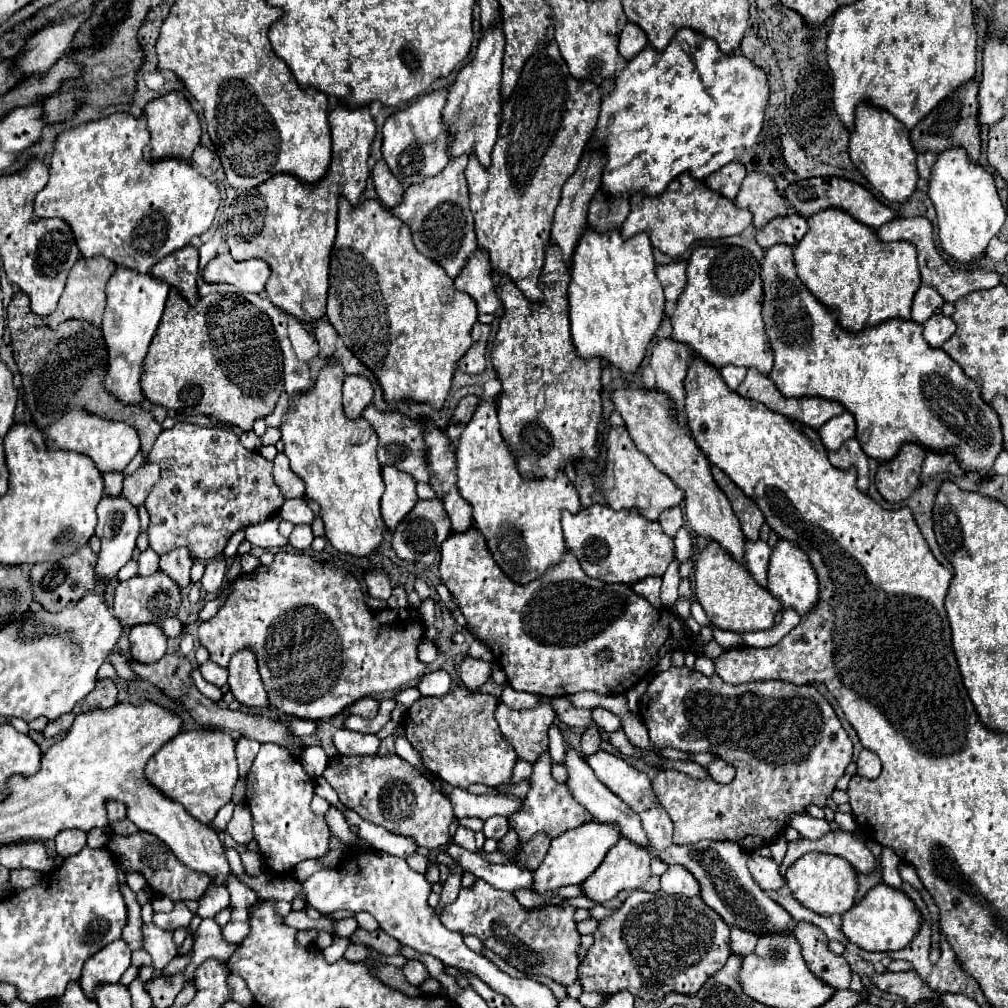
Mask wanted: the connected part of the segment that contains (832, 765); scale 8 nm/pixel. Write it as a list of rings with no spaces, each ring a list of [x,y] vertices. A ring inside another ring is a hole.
[[[686,666],[660,672],[648,684],[640,700],[640,716],[650,730],[656,752],[676,748],[684,752],[710,752],[736,766],[734,782],[720,788],[704,788],[698,794],[656,794],[674,824],[674,844],[696,844],[698,840],[732,840],[752,852],[776,838],[788,824],[792,812],[804,812],[808,804],[824,806],[836,782],[852,762],[852,740],[842,728],[828,700],[814,686],[794,686],[780,680],[746,682],[730,686],[720,676],[704,676]]]

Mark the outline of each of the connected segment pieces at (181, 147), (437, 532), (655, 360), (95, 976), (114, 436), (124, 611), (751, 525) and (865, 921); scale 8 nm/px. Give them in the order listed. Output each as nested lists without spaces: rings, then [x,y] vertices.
[[[172,90],[160,98],[154,98],[144,108],[148,130],[150,130],[150,144],[144,148],[146,160],[158,160],[158,158],[184,158],[190,160],[194,146],[200,142],[200,122],[198,114],[192,110],[186,96],[178,90]]]
[[[438,498],[418,500],[414,510],[398,524],[394,538],[392,538],[392,548],[402,560],[422,562],[422,564],[430,566],[434,562],[436,554],[440,552],[440,544],[448,538],[450,532],[452,532],[450,518],[446,516],[446,512],[442,512],[442,502],[438,502]]]
[[[664,338],[656,342],[652,348],[652,356],[650,356],[650,366],[656,374],[658,390],[664,390],[666,394],[670,394],[682,418],[684,418],[682,380],[686,376],[690,358],[692,358],[692,350],[686,344],[678,344],[672,338]]]
[[[124,940],[110,942],[106,948],[90,956],[90,960],[86,960],[84,964],[80,978],[86,996],[94,1000],[94,986],[118,982],[128,966],[130,966],[130,948]]]
[[[78,408],[74,412],[66,412],[66,416],[46,428],[44,436],[46,446],[50,450],[74,450],[86,454],[94,460],[100,472],[122,472],[140,450],[138,432],[132,424],[126,424],[124,420],[106,420],[102,416],[90,416],[90,412],[78,412]]]
[[[158,570],[152,576],[132,576],[130,580],[122,580],[116,586],[114,596],[114,618],[120,620],[122,626],[136,626],[136,624],[162,624],[162,620],[176,616],[182,604],[182,590],[166,572]]]
[[[712,466],[712,476],[716,480],[716,484],[724,490],[726,498],[730,500],[732,504],[732,510],[734,514],[738,516],[740,520],[740,526],[742,526],[742,532],[748,540],[758,540],[758,534],[760,534],[760,526],[764,524],[764,516],[762,512],[758,510],[758,506],[754,504],[754,500],[750,500],[734,482],[730,482],[730,478],[716,466]]]
[[[880,882],[874,888],[870,888],[868,894],[844,914],[842,932],[850,942],[860,946],[862,950],[892,952],[892,950],[906,948],[912,942],[912,938],[920,932],[922,924],[924,918],[916,908],[914,900],[902,890]]]

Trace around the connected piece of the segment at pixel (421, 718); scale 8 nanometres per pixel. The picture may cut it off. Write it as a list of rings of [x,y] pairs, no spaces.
[[[452,684],[452,690],[442,698],[422,696],[408,708],[406,738],[420,752],[428,770],[444,782],[468,788],[470,784],[506,786],[512,780],[516,764],[516,752],[508,740],[504,740],[494,720],[496,698],[490,694],[470,692]]]

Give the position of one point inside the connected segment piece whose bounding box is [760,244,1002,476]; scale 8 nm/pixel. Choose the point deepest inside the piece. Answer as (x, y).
(899, 389)

